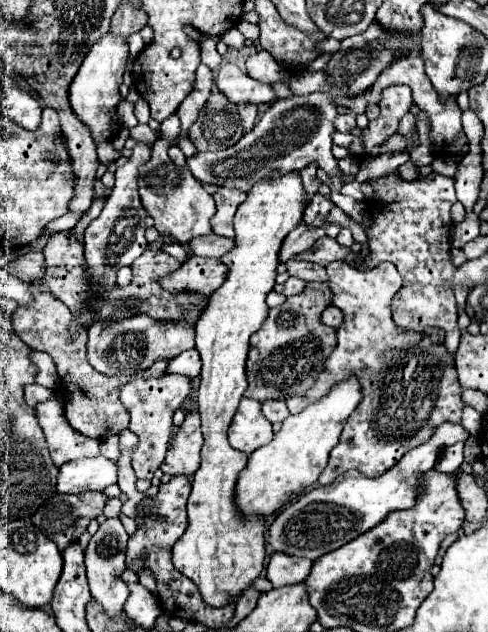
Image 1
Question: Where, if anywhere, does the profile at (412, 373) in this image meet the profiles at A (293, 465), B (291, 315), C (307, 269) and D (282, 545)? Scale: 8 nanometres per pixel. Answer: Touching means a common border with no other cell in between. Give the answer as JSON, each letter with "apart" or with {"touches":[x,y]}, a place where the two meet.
{"A":{"touches":[346,420]},"B":{"touches":[320,372]},"C":{"touches":[327,273]},"D":{"touches":[394,464]}}

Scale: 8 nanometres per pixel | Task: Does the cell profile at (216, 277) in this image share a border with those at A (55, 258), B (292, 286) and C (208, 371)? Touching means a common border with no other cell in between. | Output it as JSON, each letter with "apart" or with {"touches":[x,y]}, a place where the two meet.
{"A":{"touches":[177,292]},"B":"apart","C":{"touches":[223,281]}}

